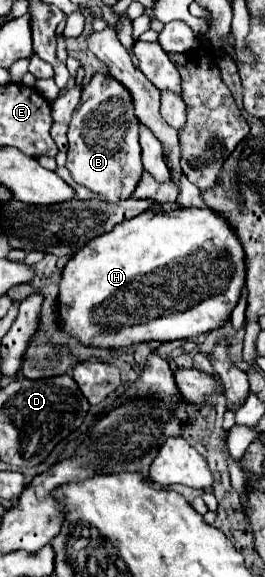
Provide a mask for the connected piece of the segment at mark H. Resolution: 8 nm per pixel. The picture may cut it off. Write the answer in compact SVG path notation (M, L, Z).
M182 207L168 213L144 211L120 223L110 233L86 243L86 247L66 263L56 299L58 313L64 317L60 329L88 347L100 345L102 341L102 349L190 339L218 329L230 317L244 279L244 249L218 213L196 207Z

